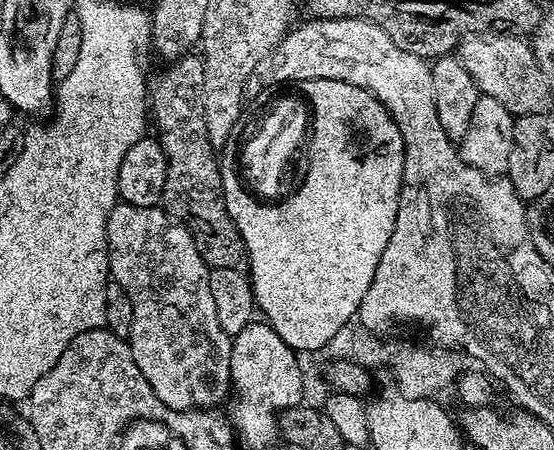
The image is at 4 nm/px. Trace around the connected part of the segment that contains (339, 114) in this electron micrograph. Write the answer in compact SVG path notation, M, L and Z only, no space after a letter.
M316 79L316 85L308 85L308 93L312 93L312 101L316 101L316 145L312 145L312 177L308 177L308 185L304 185L304 189L300 189L298 195L290 195L275 203L265 203L263 200L246 195L242 192L237 150L232 147L225 148L218 157L226 211L230 211L230 219L234 219L234 223L246 243L247 272L250 274L259 312L261 314L264 312L263 320L282 337L283 342L295 351L322 347L333 339L344 324L351 322L359 314L362 295L366 295L366 291L370 291L374 271L378 271L378 259L382 259L382 251L386 251L386 243L390 243L390 235L394 231L394 219L398 219L398 199L404 170L402 131L398 131L394 119L373 93L357 85L342 83L334 79Z

